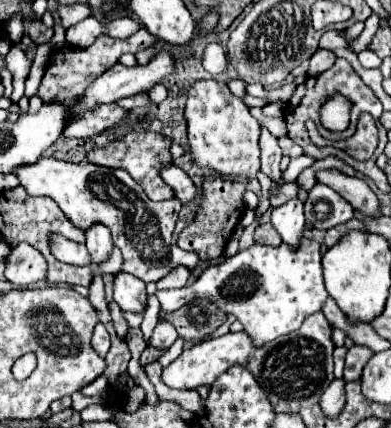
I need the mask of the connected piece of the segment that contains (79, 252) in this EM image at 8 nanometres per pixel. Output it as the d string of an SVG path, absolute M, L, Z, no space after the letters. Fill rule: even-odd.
M49 234L49 246L51 246L51 254L59 262L65 262L65 264L91 264L85 244L71 242L61 234Z

